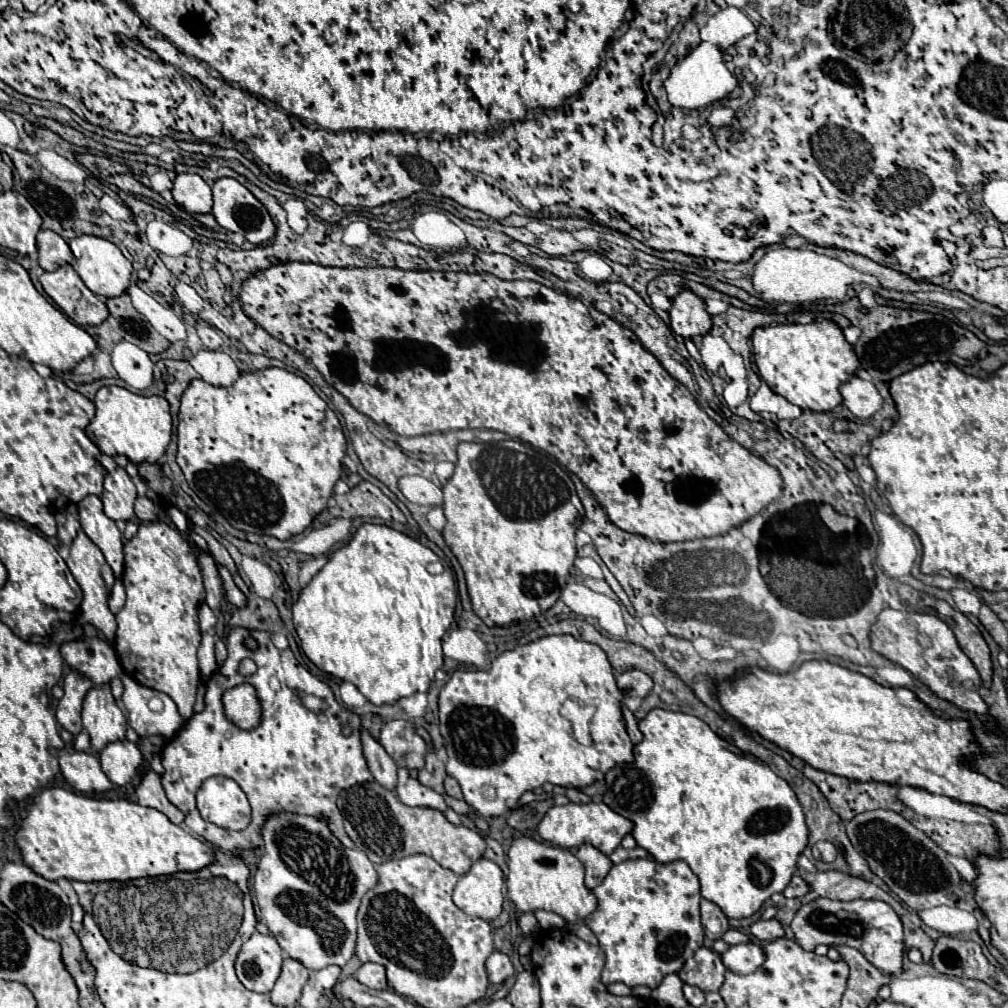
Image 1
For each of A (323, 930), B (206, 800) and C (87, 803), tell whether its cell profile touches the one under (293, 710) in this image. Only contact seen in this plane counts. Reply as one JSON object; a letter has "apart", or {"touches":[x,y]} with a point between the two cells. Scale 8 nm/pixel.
{"A":{"touches":[304,814]},"B":{"touches":[240,790]},"C":{"touches":[197,835]}}

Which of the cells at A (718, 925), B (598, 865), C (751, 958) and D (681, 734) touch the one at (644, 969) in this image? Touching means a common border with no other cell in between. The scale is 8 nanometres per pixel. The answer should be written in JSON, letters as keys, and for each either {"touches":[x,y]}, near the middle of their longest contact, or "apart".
{"A":{"touches":[700,920]},"B":{"touches":[603,878]},"C":"apart","D":{"touches":[688,866]}}

